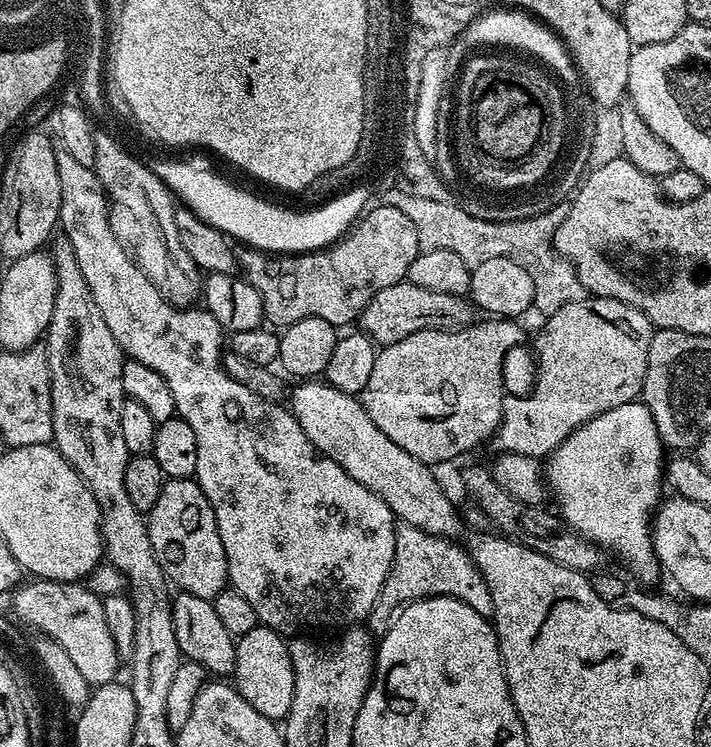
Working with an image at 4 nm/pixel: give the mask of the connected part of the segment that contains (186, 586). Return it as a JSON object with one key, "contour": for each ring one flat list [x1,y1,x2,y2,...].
{"contour":[[195,479,168,480,162,490,162,498,154,502,146,519,150,546,158,558,160,569,169,581,177,584,175,587,179,591,213,601,223,588,229,587,226,550,222,550,218,522,206,494]]}

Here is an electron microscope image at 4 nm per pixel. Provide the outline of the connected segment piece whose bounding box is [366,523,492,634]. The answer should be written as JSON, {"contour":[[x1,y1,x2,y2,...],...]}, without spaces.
{"contour":[[401,523,396,530,394,562,380,591,380,601,366,621,367,627,373,633,383,633,390,623,390,617,405,604,413,604,415,600,425,600,431,596,453,596,466,602,466,606,478,610,478,614,486,617,492,615,490,590,467,551,463,547,459,548,451,539]]}

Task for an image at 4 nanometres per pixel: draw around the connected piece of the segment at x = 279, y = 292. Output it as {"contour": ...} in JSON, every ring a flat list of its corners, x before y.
{"contour":[[385,203,379,207,369,207,347,235,323,250,275,258,256,250,239,253,239,267,242,272,244,268,243,275,258,290,269,325,283,330,302,318,326,318,326,322,337,326,359,321,361,310,378,290,386,290,386,286,394,286,407,277,414,258,421,253,418,230,402,210]]}

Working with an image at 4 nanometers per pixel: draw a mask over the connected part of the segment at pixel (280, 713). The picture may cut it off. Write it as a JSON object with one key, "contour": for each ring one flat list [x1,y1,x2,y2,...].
{"contour":[[257,626,250,634,236,640,236,671,234,687,237,692,266,718,280,722,287,717,294,698,294,666,290,662,288,640,273,628]]}

